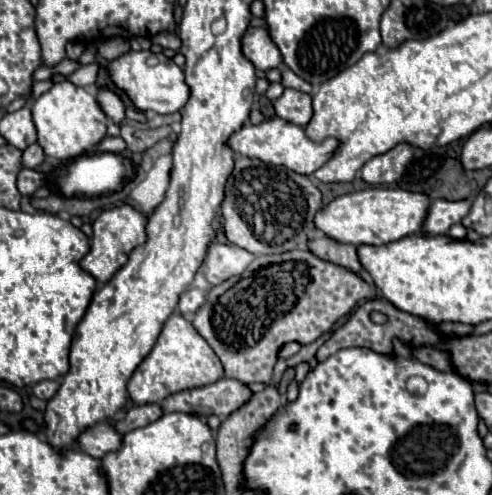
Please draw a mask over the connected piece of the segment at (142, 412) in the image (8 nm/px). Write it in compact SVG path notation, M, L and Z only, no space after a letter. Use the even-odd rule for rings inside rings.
M143 404L143 406L133 406L125 412L125 418L113 420L113 428L119 434L127 434L129 430L147 426L149 422L155 422L163 414L159 404Z

